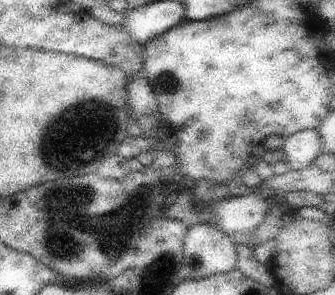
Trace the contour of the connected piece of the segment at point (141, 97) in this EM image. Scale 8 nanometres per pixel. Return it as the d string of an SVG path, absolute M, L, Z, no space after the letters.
M144 70L136 74L128 83L128 103L132 108L133 118L158 111L158 100L147 80Z

